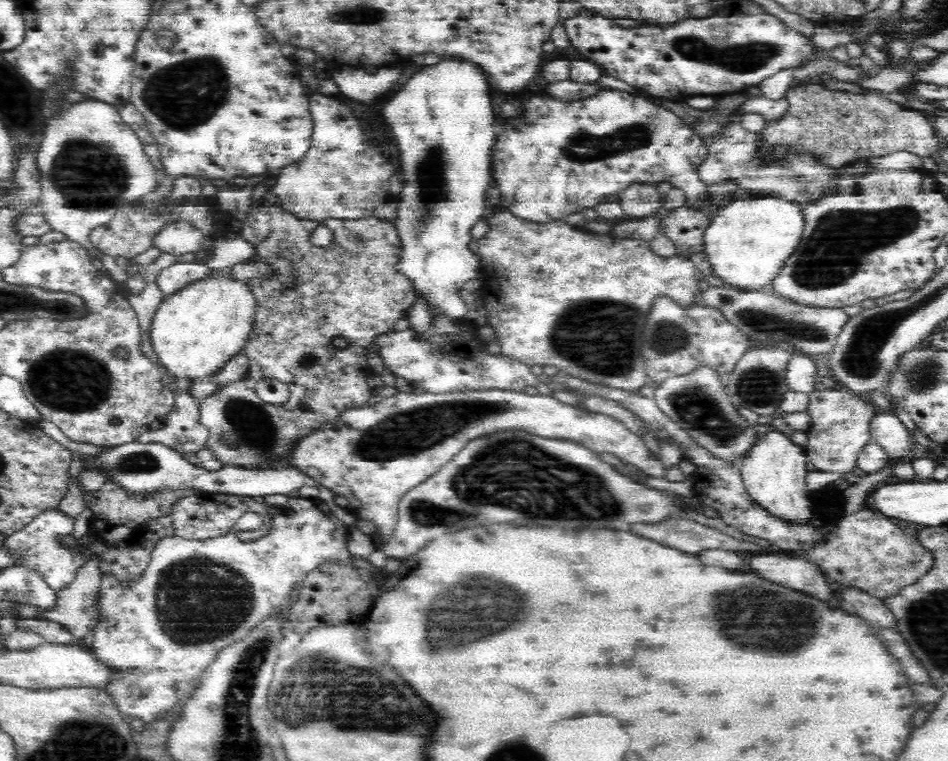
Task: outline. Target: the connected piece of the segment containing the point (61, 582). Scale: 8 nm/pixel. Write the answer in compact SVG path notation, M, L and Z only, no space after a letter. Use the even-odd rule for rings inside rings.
M58 509L47 511L38 514L22 530L8 535L1 547L16 552L16 563L18 565L38 572L44 578L46 584L54 588L54 590L62 590L62 588L66 588L75 579L78 570L86 564L82 552L76 551L72 555L70 549L60 545L59 537L61 535L71 535L73 532L74 520L70 516L66 516Z

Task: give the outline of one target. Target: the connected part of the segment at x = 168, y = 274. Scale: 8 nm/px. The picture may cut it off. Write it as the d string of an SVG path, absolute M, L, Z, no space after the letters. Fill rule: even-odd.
M198 259L192 262L176 262L160 270L156 282L165 295L174 294L194 280L210 276L212 269Z

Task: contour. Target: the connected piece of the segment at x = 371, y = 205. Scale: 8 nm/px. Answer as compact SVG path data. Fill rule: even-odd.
M318 92L310 95L310 114L314 128L311 136L311 148L306 157L298 163L280 168L280 173L270 186L267 194L272 194L263 202L277 204L286 212L301 219L321 221L326 219L365 219L372 217L373 209L386 201L393 199L389 191L390 176L394 174L394 168L370 144L370 140L364 140L364 128L354 118L354 114L348 110L346 104L340 102L335 96L324 96Z

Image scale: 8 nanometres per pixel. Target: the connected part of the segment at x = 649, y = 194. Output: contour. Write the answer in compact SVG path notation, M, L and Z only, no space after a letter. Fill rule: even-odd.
M632 183L621 190L616 198L619 199L625 214L631 218L643 219L658 212L664 204L664 196L658 185L650 183Z

